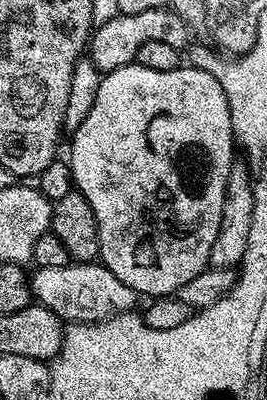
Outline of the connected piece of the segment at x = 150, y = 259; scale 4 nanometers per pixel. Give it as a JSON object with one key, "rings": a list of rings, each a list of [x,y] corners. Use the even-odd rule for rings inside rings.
{"rings":[[[137,64],[122,65],[112,73],[106,74],[97,87],[97,99],[93,99],[93,107],[89,107],[89,115],[85,115],[85,123],[73,131],[75,137],[71,141],[71,157],[69,164],[75,180],[74,188],[89,199],[89,207],[93,207],[93,215],[99,220],[99,257],[101,264],[109,269],[125,285],[138,295],[147,299],[170,297],[178,294],[189,279],[199,279],[201,271],[210,266],[209,251],[213,251],[213,239],[217,239],[217,231],[223,218],[225,191],[229,183],[231,166],[236,164],[235,149],[237,142],[231,126],[229,103],[225,99],[225,91],[217,79],[204,69],[180,67],[173,71],[149,71],[149,67]]]}

